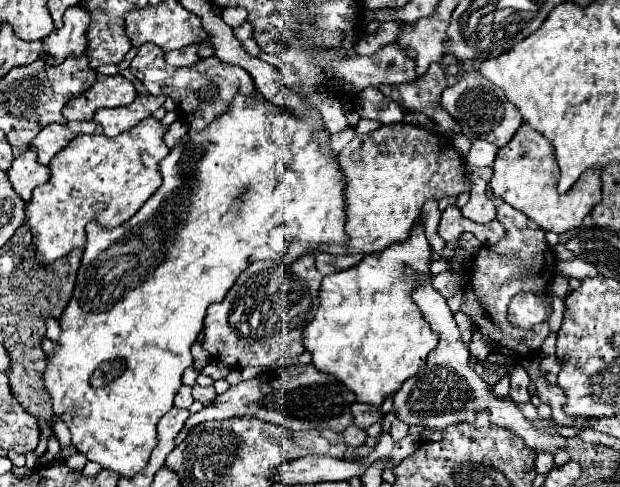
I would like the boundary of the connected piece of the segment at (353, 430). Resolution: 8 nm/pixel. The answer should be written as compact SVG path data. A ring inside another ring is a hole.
M349 425L349 429L345 429L343 437L345 437L349 447L361 447L367 439L367 433L365 433L365 429L361 429L357 425Z

